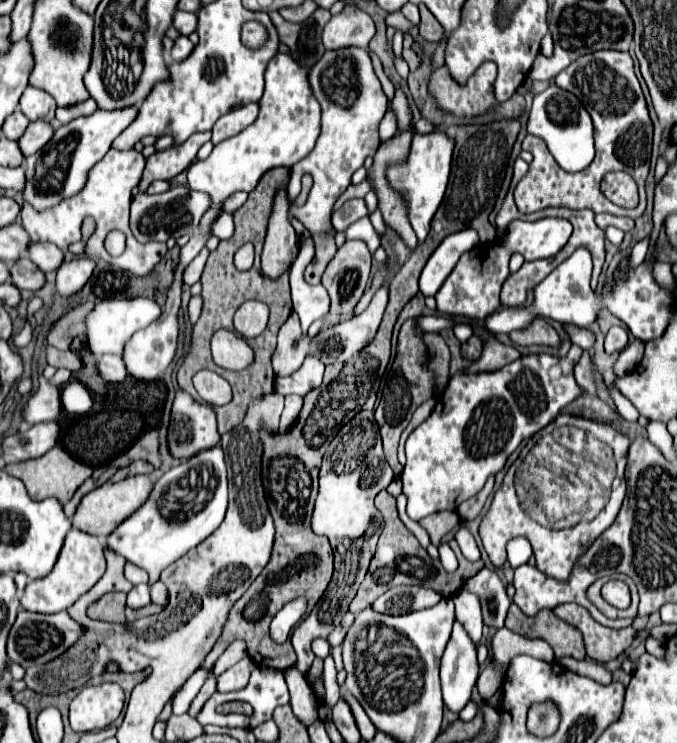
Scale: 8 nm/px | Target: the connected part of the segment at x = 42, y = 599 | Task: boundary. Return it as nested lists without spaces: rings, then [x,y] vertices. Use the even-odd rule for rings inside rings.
[[[73,528],[65,536],[63,548],[59,552],[53,570],[45,578],[31,580],[25,586],[25,592],[21,596],[21,608],[29,612],[41,612],[41,614],[55,614],[67,610],[79,596],[83,596],[99,582],[103,572],[105,572],[105,556],[99,538],[91,534],[83,534],[81,530]]]

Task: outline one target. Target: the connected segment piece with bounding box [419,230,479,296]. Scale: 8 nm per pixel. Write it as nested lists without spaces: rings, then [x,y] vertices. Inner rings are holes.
[[[461,230],[449,234],[427,260],[419,278],[419,292],[423,296],[435,296],[445,278],[449,276],[449,272],[455,268],[459,256],[477,244],[479,236],[475,230]]]

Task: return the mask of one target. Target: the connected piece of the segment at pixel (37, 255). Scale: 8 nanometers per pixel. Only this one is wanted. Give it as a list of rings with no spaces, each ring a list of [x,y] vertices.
[[[29,242],[27,254],[29,254],[29,260],[37,264],[43,272],[57,270],[57,266],[61,266],[63,262],[63,250],[59,250],[57,246],[51,246],[49,242]]]

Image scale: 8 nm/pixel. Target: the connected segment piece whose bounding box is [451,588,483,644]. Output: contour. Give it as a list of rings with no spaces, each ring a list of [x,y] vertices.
[[[461,588],[451,600],[455,602],[457,622],[465,628],[465,632],[469,634],[469,638],[471,638],[475,644],[479,644],[479,640],[481,640],[481,630],[483,630],[479,600],[475,598],[475,594],[471,596],[465,588]]]

